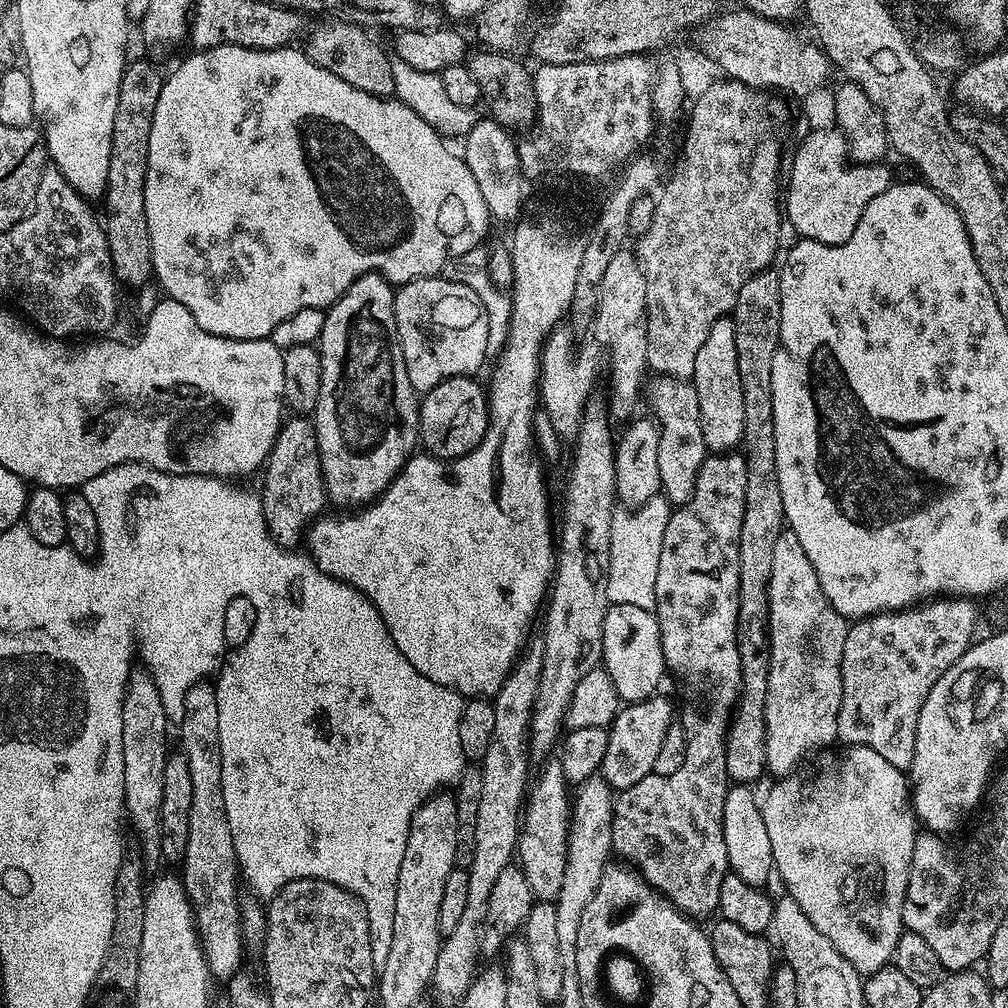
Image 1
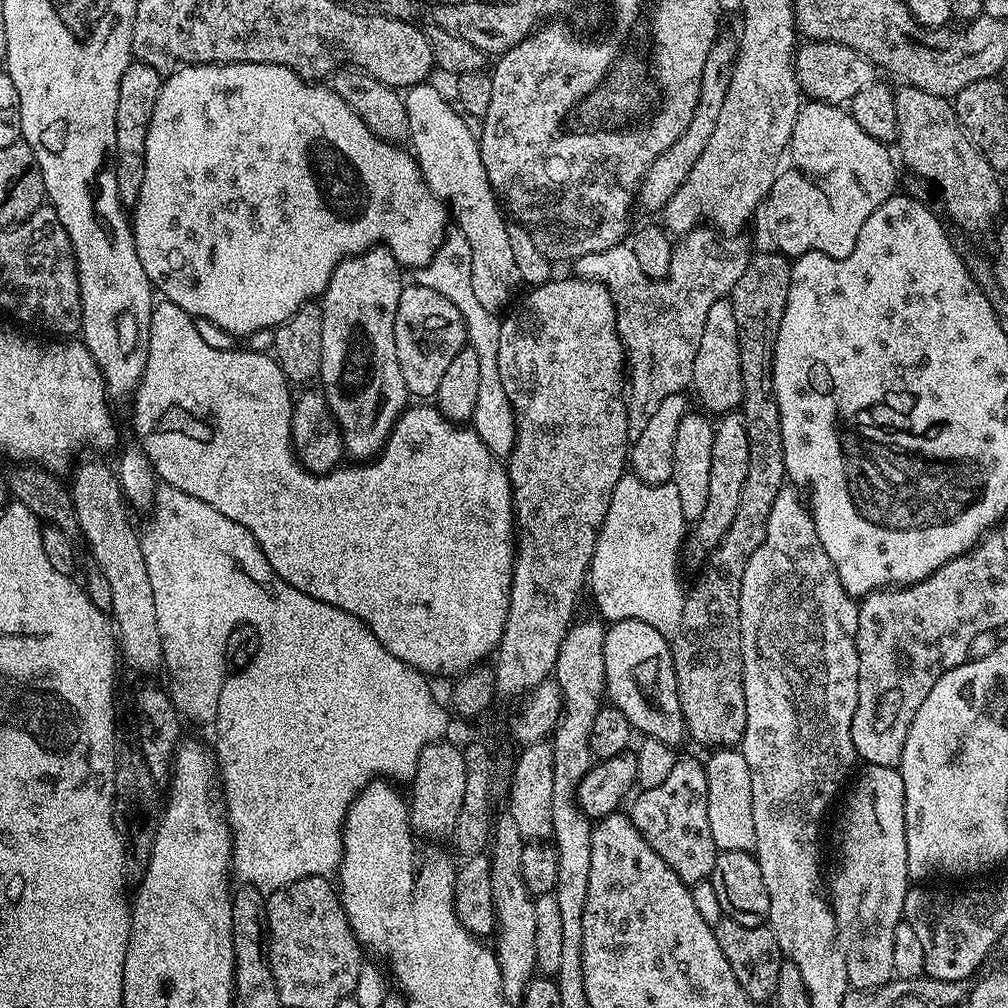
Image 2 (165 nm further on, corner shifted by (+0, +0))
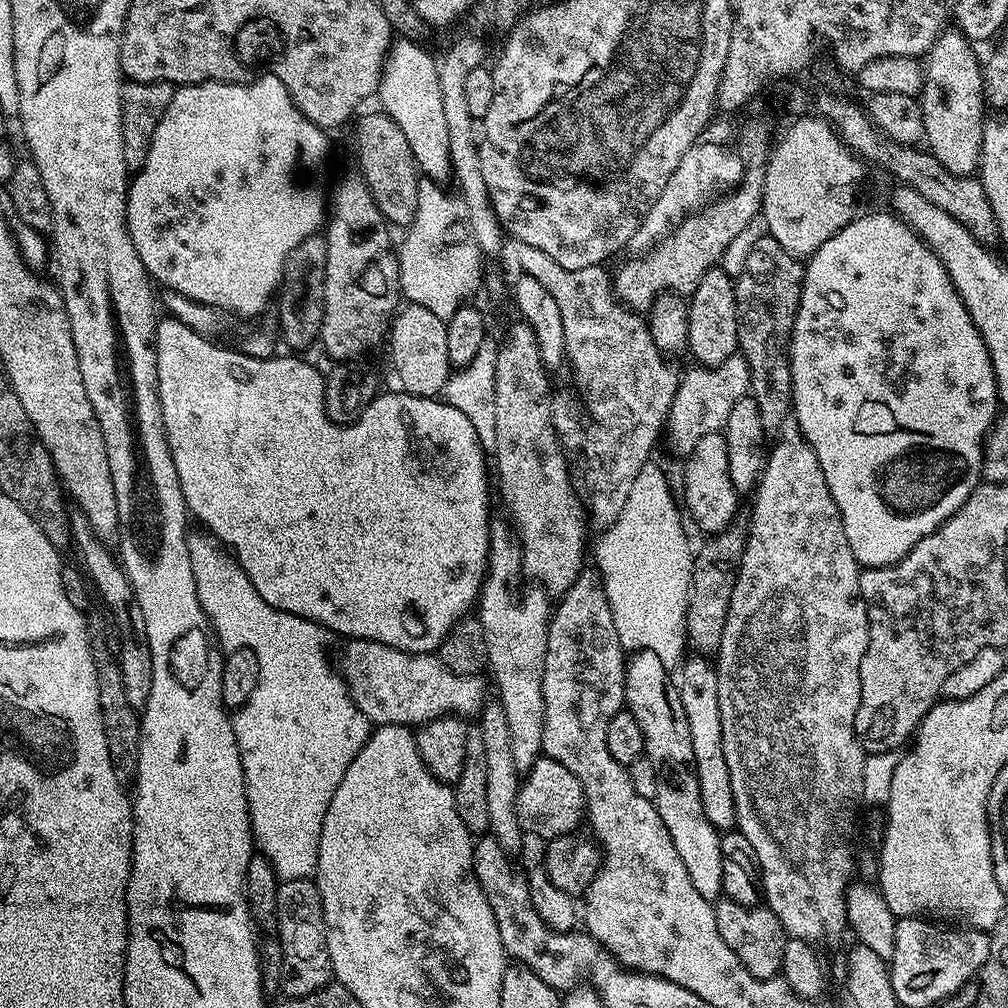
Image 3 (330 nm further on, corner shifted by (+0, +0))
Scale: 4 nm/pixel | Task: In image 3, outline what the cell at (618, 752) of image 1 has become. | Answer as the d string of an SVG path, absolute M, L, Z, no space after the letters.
M541 755L533 762L526 775L520 781L520 793L516 809L518 822L525 833L541 836L544 842L553 840L555 836L564 836L567 832L575 832L581 827L586 816L584 807L584 787L574 778L573 769L560 765Z

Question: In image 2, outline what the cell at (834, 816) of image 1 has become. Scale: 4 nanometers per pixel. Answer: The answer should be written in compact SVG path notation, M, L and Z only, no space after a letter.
M869 764L863 770L860 777L855 777L856 785L854 780L847 789L840 865L832 881L829 884L827 881L826 892L836 919L836 938L844 951L849 985L853 989L874 989L894 976L894 930L902 922L910 877L906 866L904 787L899 767Z

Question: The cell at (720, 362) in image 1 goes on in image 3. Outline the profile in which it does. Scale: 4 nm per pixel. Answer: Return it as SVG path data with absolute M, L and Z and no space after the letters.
M723 267L711 268L698 282L698 286L692 292L688 300L688 347L687 351L697 365L705 368L713 368L726 358L737 355L738 352L738 322L736 321L736 285L733 277L724 273Z

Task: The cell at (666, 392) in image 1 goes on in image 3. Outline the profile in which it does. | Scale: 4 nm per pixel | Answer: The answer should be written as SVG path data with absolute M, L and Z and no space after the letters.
M723 431L706 434L706 438L698 441L698 446L694 446L694 450L686 457L683 464L684 500L682 496L682 504L686 509L687 519L689 521L692 519L704 531L704 534L725 532L727 528L733 527L735 520L732 519L736 516L736 500L738 500L738 494L734 490L734 482L730 482L730 466L726 463L726 442L724 441Z

